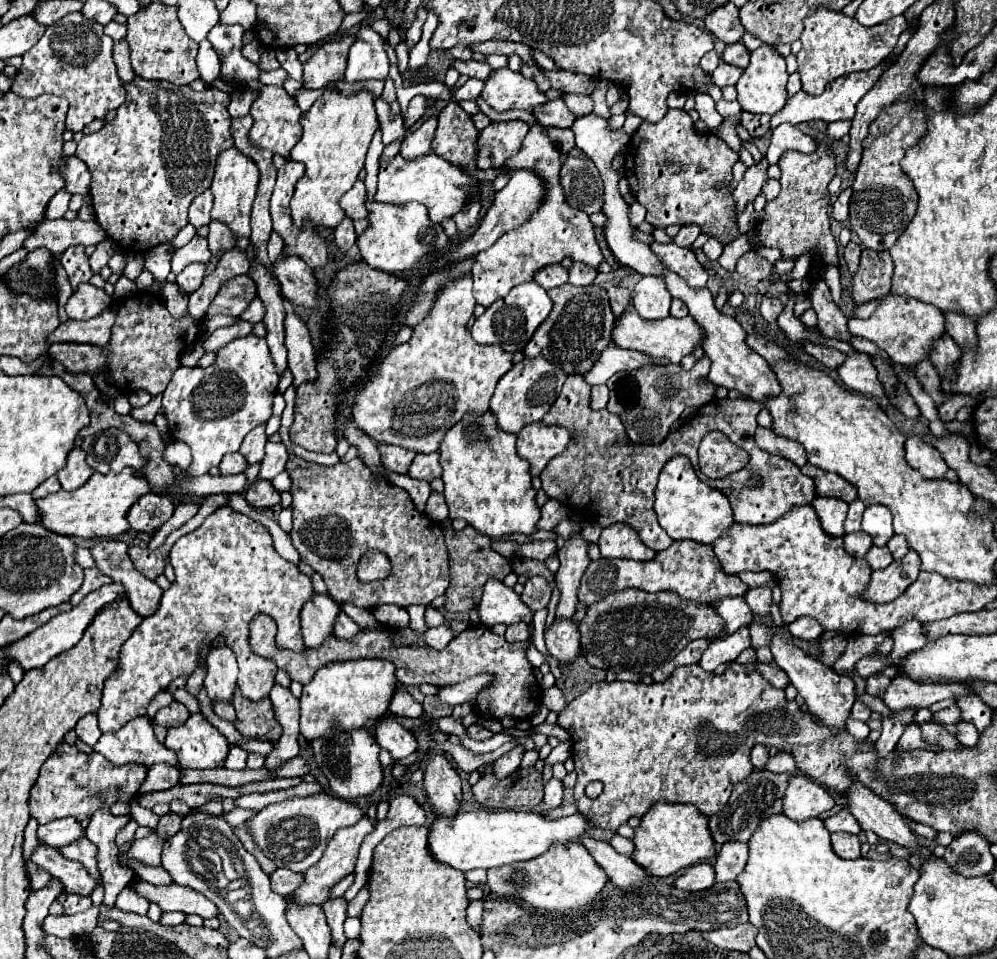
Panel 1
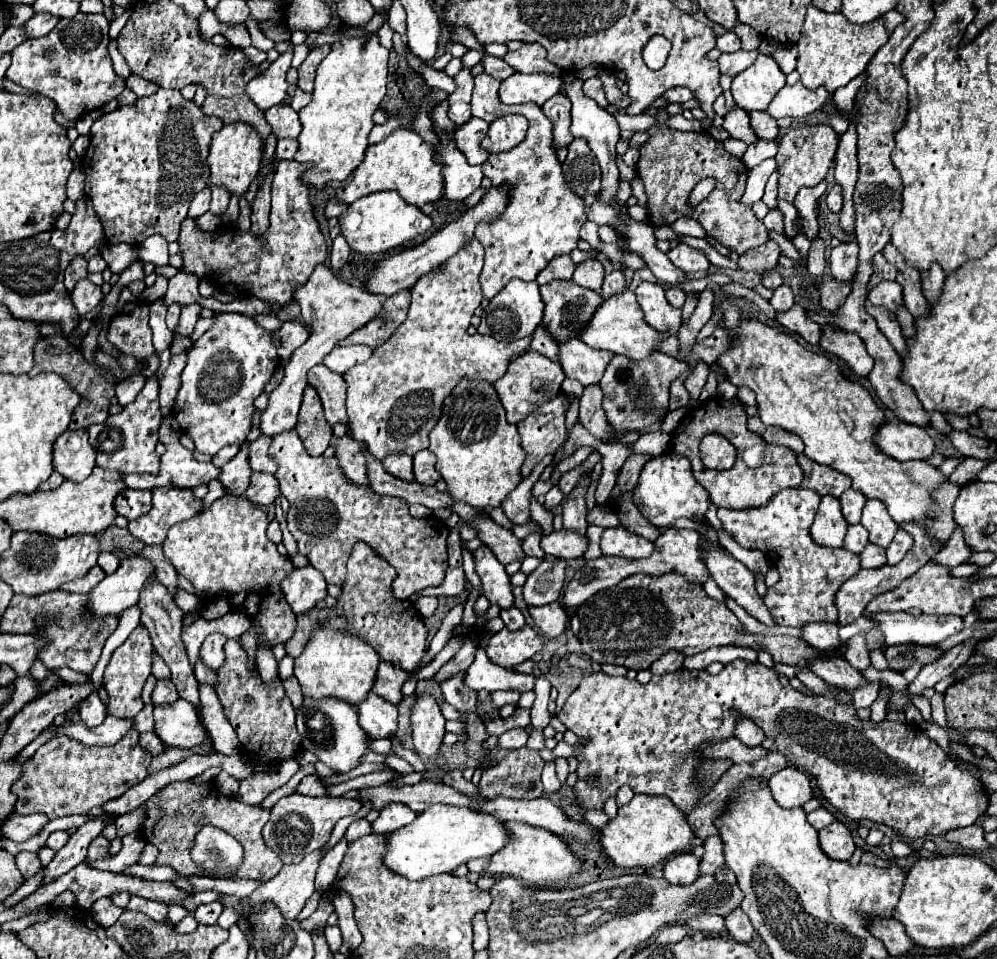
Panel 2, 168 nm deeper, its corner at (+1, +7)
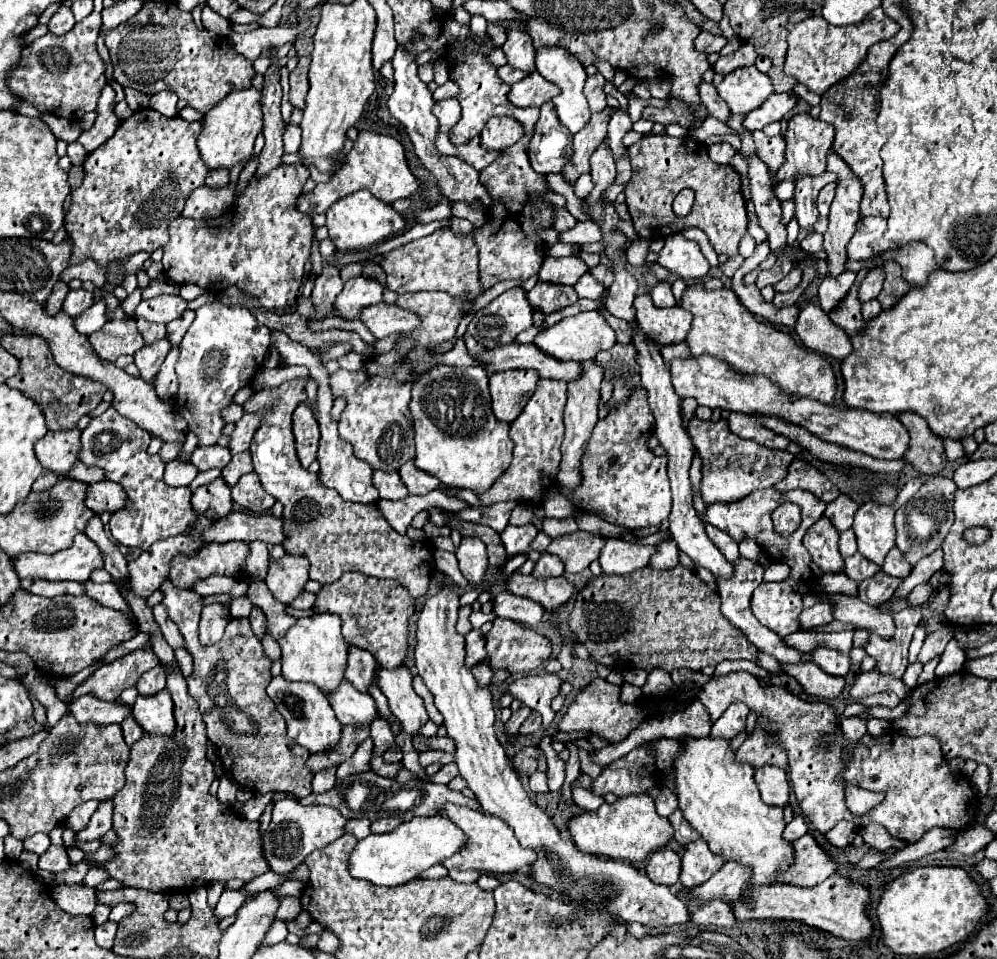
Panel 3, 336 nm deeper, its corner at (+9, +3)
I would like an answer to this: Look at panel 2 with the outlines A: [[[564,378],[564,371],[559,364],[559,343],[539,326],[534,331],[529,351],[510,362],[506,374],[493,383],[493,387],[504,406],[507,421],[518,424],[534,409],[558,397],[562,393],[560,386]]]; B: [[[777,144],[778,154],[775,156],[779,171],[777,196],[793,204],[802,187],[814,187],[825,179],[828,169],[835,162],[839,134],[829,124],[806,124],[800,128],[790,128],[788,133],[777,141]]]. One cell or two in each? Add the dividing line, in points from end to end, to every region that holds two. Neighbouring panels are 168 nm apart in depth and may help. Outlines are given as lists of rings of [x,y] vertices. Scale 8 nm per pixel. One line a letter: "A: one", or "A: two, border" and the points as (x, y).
A: two, border (529, 351), (538, 350), (558, 362)
B: one

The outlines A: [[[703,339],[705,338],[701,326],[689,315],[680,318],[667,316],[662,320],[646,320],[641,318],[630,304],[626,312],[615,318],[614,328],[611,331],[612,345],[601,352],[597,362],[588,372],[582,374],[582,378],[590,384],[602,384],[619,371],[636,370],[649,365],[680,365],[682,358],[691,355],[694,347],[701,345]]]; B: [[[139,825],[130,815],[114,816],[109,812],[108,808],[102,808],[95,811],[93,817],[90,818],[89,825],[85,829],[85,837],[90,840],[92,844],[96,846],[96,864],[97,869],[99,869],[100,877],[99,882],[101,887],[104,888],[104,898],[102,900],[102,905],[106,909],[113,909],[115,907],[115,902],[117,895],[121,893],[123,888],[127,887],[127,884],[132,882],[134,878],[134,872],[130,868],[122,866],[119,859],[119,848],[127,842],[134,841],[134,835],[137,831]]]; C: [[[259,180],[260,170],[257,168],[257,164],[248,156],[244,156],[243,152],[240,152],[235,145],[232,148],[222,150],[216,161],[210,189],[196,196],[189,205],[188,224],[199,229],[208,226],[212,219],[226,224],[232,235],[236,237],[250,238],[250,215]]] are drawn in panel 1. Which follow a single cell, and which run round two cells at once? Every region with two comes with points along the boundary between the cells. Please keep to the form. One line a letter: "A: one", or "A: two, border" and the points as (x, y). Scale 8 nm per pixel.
A: two, border (612, 345), (642, 352), (650, 357), (653, 364)
B: two, border (132, 819), (114, 836), (114, 842), (119, 847)
C: two, border (210, 189), (213, 200), (209, 215), (212, 218)

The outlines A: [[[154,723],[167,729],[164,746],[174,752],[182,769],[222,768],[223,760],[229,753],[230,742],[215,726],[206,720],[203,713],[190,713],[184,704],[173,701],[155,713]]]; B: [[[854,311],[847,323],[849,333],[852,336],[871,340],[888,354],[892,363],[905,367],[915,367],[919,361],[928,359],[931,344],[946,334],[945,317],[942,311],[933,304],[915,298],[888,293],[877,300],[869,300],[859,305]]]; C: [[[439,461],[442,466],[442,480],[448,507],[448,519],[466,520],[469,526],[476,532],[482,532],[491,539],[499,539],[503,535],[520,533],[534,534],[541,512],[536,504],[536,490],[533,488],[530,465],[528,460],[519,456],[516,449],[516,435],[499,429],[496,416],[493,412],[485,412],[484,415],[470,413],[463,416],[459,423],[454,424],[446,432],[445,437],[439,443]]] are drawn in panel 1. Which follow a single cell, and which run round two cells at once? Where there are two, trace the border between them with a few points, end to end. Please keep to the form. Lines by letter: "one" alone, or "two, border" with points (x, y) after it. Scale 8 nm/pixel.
A: two, border (190, 713), (179, 725), (166, 728)
B: two, border (878, 299), (874, 310), (868, 317), (865, 319), (852, 317)
C: one

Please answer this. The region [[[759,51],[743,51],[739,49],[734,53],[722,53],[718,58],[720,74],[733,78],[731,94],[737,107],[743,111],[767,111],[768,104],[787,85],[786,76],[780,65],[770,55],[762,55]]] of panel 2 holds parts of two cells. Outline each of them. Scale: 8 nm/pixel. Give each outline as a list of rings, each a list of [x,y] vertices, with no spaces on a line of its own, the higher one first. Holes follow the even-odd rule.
[[[739,49],[734,53],[722,53],[718,58],[717,63],[719,66],[720,74],[730,76],[730,78],[736,77],[738,73],[744,71],[754,63],[756,57],[758,57],[759,51],[743,51]]]
[[[758,54],[750,67],[733,78],[731,94],[743,111],[767,111],[768,104],[787,85],[780,65],[770,55]]]

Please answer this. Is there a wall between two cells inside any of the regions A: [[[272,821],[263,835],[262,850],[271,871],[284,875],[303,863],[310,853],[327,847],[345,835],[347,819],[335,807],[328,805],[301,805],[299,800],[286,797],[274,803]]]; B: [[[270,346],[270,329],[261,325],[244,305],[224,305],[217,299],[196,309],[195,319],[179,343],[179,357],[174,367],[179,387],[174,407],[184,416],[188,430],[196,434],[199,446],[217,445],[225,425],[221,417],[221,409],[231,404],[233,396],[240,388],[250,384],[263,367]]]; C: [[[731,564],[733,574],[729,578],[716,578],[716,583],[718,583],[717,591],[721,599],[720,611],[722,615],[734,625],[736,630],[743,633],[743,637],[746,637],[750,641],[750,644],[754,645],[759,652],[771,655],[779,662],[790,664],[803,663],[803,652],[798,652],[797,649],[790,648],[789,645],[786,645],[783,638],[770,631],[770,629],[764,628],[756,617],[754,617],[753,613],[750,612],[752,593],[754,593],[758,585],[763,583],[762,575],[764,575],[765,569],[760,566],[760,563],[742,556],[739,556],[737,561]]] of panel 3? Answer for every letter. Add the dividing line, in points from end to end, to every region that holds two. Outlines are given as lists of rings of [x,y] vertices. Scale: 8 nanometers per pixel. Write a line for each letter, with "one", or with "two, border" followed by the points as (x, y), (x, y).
A: one
B: one
C: one

